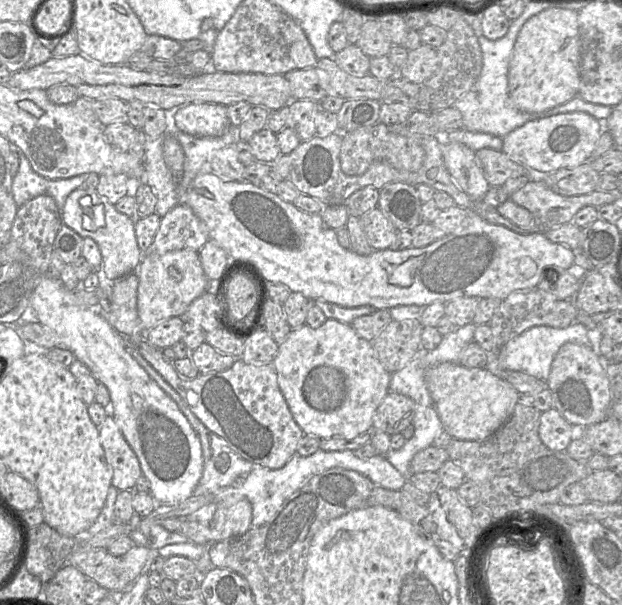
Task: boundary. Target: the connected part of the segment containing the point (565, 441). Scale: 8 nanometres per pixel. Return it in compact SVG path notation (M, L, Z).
M554 408L543 411L540 415L539 437L553 451L565 451L574 436L581 437L583 426L573 426Z

